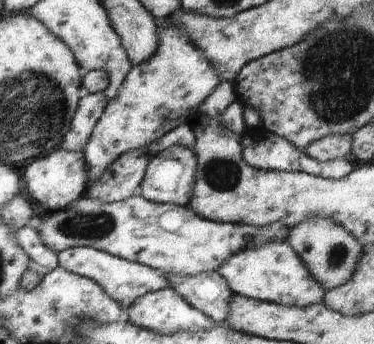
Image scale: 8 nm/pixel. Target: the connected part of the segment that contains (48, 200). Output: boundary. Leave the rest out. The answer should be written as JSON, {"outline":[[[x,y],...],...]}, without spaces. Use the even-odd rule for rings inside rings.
{"outline":[[[57,147],[45,155],[33,158],[29,163],[31,165],[25,167],[25,173],[21,178],[25,181],[31,197],[37,203],[41,203],[48,212],[65,210],[71,207],[76,199],[85,195],[89,186],[89,177],[82,152],[70,152]]]}

